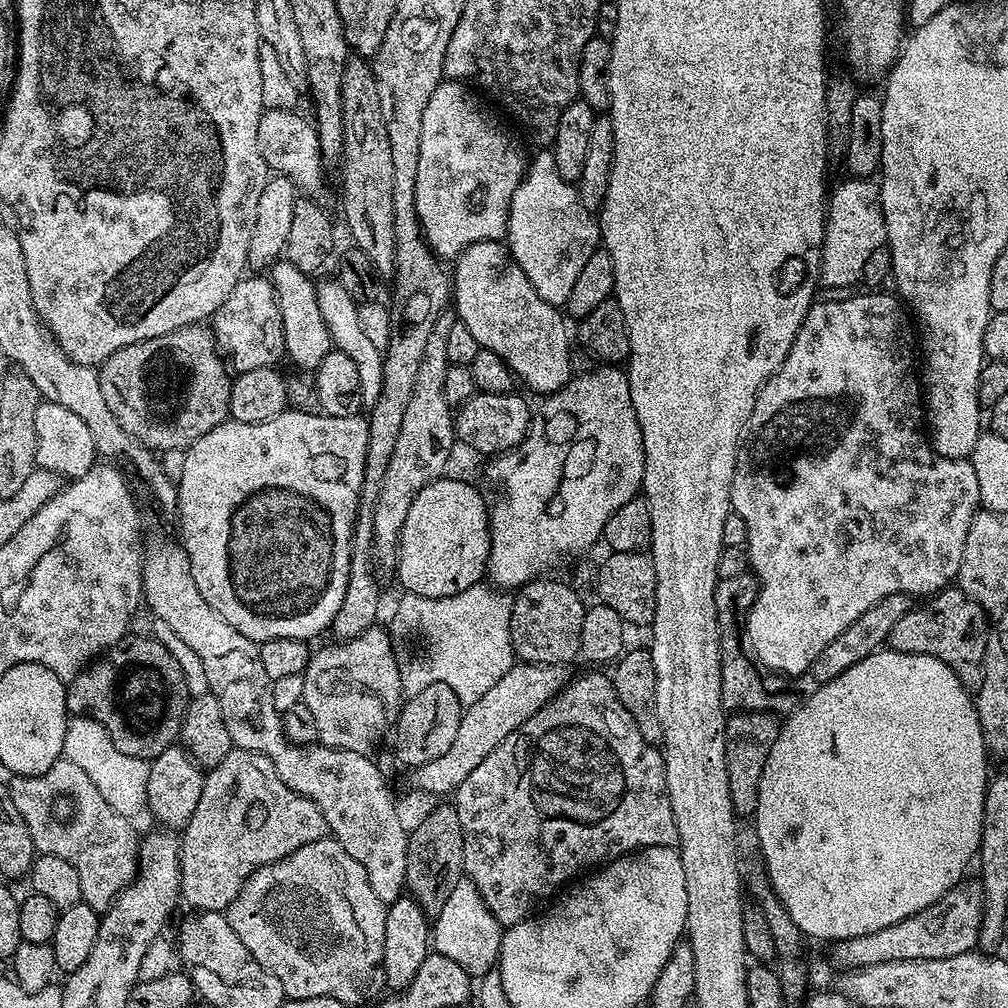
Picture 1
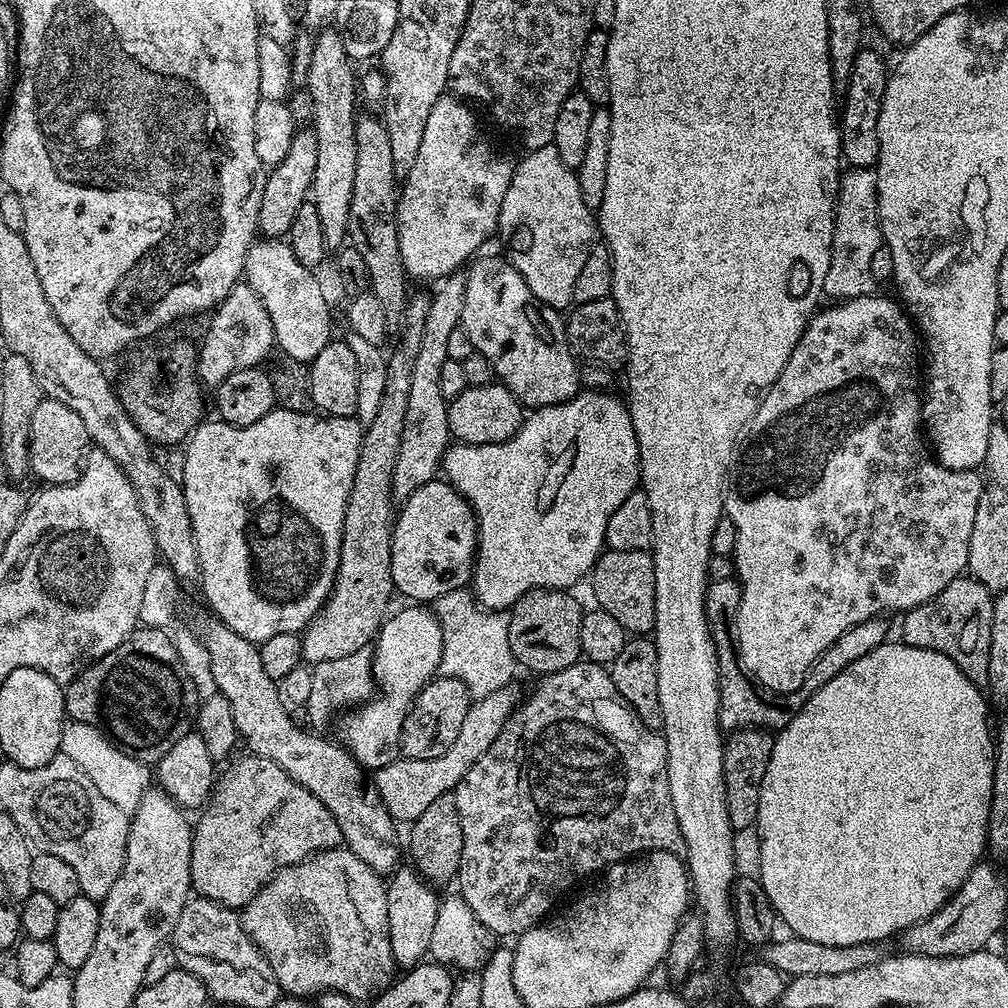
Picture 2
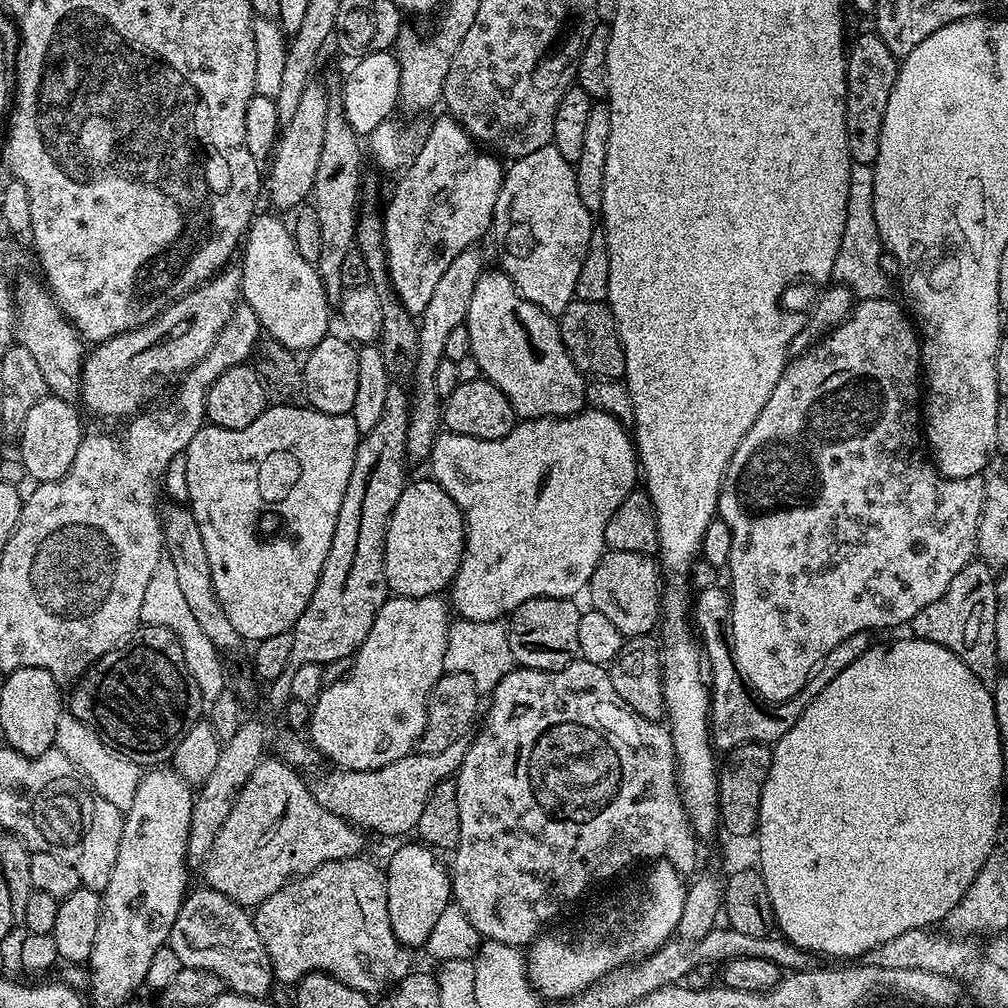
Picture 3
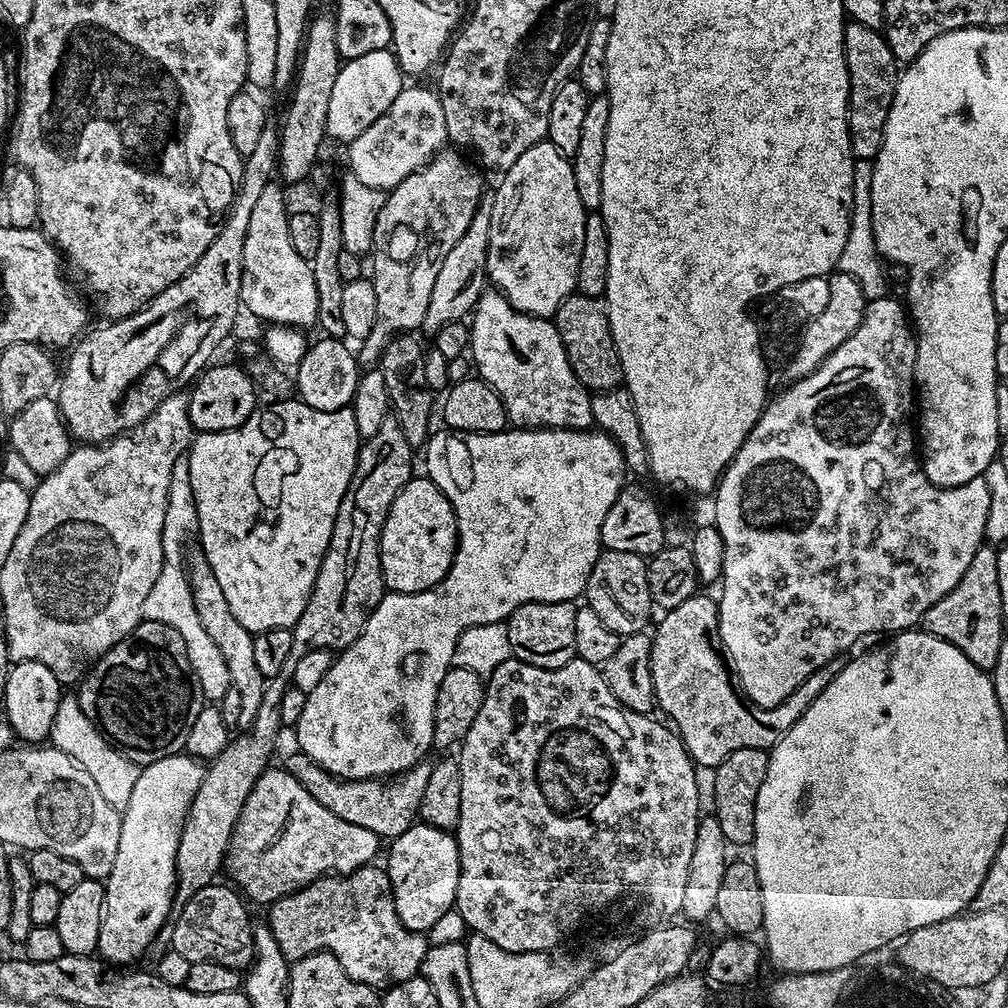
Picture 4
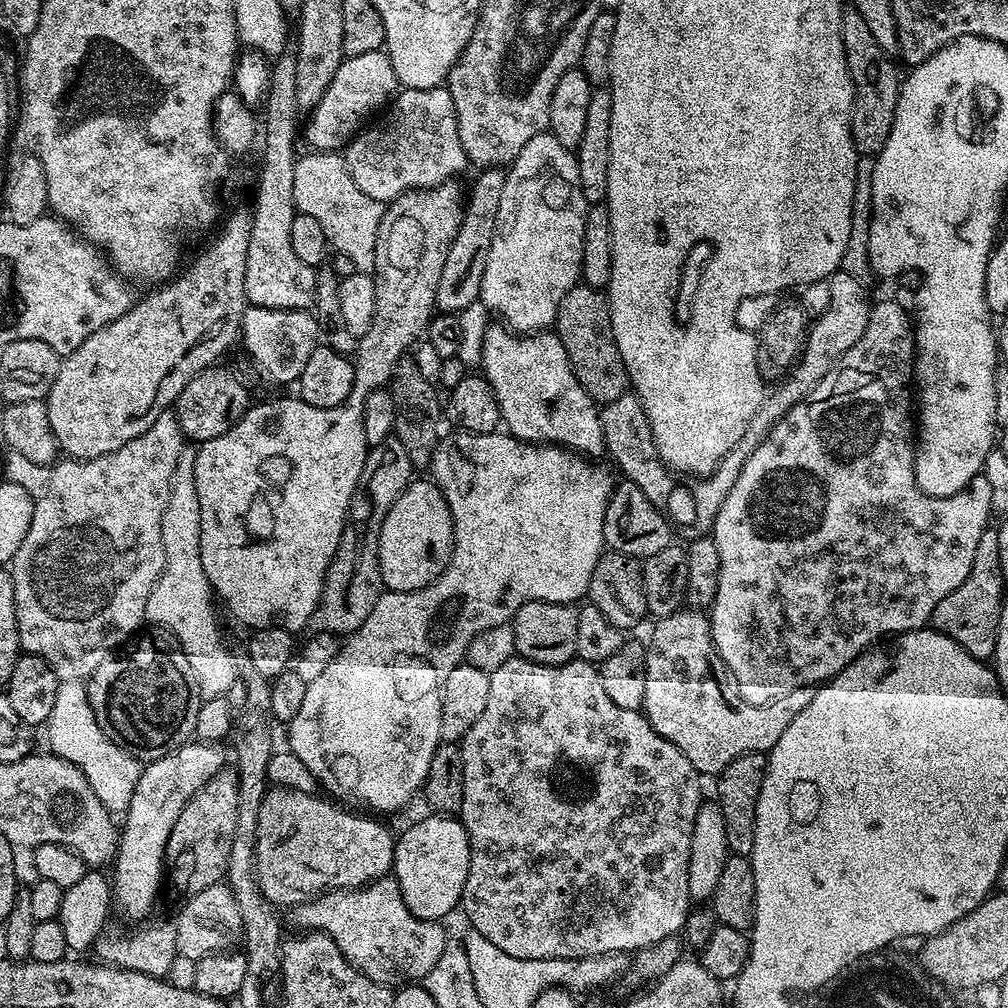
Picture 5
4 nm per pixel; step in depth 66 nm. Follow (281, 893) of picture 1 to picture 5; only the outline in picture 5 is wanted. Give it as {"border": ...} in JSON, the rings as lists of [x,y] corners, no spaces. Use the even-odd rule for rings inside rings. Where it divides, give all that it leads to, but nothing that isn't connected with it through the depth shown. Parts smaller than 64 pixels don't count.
{"border":[[[391,875],[381,876],[362,888],[334,888],[321,892],[314,899],[295,905],[291,912],[293,922],[300,927],[297,929],[326,933],[338,946],[338,950],[342,950],[344,957],[360,972],[366,974],[366,978],[389,986],[407,986],[423,981],[450,941],[447,935],[444,936],[443,923],[423,920],[410,914],[406,902],[402,902],[402,890]]]}

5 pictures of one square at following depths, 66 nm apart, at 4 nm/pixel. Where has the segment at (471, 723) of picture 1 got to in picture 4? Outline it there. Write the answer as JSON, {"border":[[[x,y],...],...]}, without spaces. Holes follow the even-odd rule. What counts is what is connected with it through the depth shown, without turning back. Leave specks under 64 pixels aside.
{"border":[[[293,750],[282,761],[282,767],[285,772],[298,778],[298,782],[302,782],[302,786],[310,790],[311,796],[318,798],[318,802],[322,802],[330,814],[338,814],[338,818],[354,822],[354,826],[374,830],[374,834],[381,838],[395,838],[412,827],[420,810],[422,794],[426,794],[426,782],[432,770],[431,763],[421,762],[395,778],[341,780],[339,776],[332,776],[325,768],[320,768],[318,762],[299,750]]]}

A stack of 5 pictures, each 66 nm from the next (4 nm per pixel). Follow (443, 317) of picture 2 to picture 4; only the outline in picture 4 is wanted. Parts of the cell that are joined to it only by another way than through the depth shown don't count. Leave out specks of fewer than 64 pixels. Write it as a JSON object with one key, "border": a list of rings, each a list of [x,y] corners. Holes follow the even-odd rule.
{"border":[[[481,202],[470,226],[462,238],[450,249],[450,254],[442,261],[442,270],[438,270],[438,279],[434,290],[430,290],[430,306],[426,306],[422,332],[425,337],[435,337],[442,326],[471,317],[478,298],[486,290],[488,279],[488,251],[490,250],[490,214],[491,203]]]}

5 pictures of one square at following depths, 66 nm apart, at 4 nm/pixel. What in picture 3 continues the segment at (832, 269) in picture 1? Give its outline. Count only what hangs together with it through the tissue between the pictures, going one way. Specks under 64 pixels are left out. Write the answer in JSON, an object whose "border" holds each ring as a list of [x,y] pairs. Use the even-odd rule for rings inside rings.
{"border":[[[853,163],[849,193],[846,194],[846,230],[842,230],[842,246],[838,246],[838,258],[834,258],[832,280],[849,288],[857,301],[885,299],[889,295],[890,280],[883,276],[880,266],[881,251],[878,222],[874,222],[872,165]]]}

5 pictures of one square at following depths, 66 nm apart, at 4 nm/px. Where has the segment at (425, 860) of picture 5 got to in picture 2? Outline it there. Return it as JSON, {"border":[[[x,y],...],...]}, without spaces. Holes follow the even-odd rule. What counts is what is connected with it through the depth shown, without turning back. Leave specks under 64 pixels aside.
{"border":[[[397,867],[387,881],[386,918],[390,926],[390,950],[394,950],[397,965],[407,970],[421,963],[428,956],[430,937],[434,934],[434,921],[438,918],[441,897],[436,896],[437,889],[429,884],[415,867],[404,867]]]}

